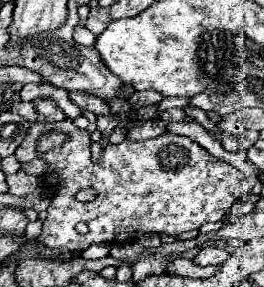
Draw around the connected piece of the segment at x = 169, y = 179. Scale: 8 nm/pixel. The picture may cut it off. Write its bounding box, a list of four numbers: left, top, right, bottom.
[16,119,244,251]

